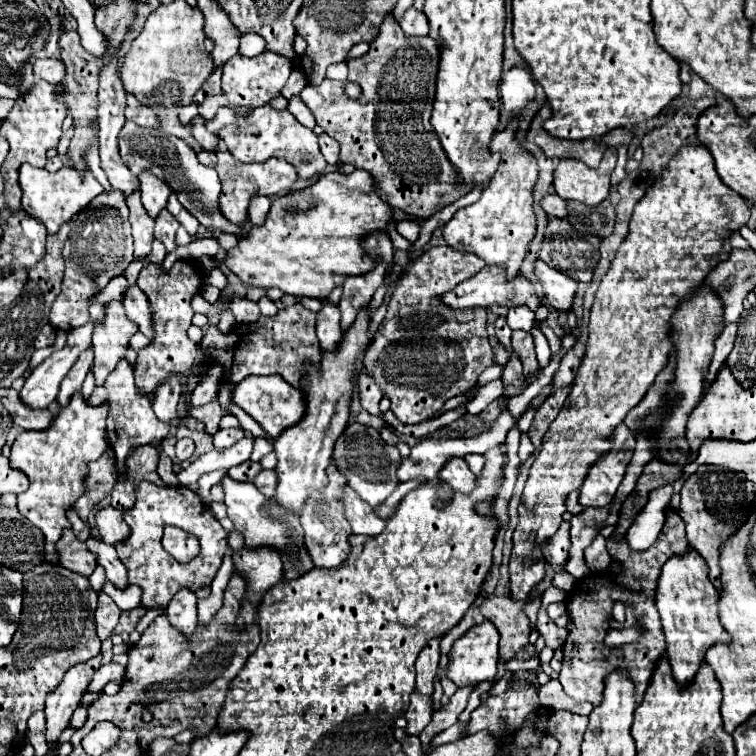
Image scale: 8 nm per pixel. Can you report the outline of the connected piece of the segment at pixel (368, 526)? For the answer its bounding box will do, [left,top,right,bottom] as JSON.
[343,487,385,537]

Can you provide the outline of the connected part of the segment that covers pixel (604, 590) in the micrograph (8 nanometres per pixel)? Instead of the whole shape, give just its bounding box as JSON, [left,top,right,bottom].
[559,507,689,705]

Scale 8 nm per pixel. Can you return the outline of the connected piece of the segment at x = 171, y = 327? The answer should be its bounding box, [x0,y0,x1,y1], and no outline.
[135,261,203,397]

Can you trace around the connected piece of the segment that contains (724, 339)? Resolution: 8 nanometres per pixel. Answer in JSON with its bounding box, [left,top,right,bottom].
[705,323,737,389]

